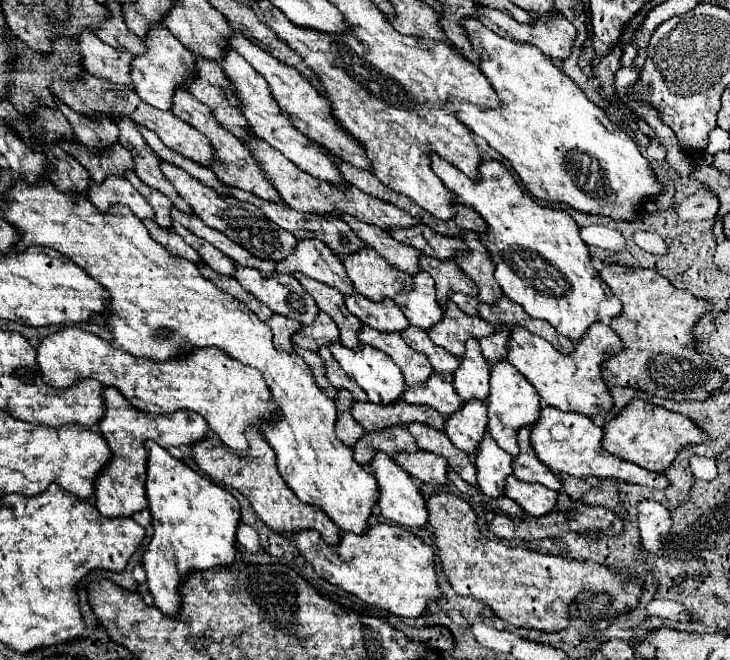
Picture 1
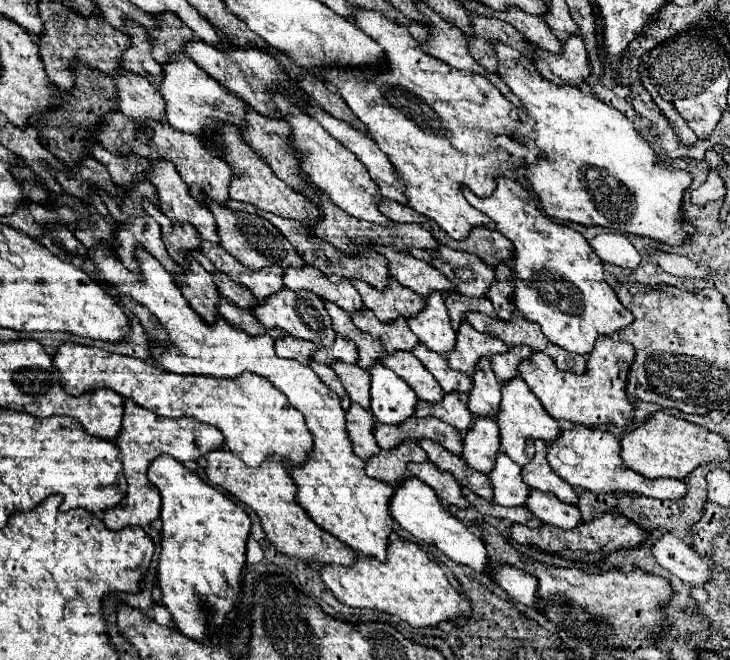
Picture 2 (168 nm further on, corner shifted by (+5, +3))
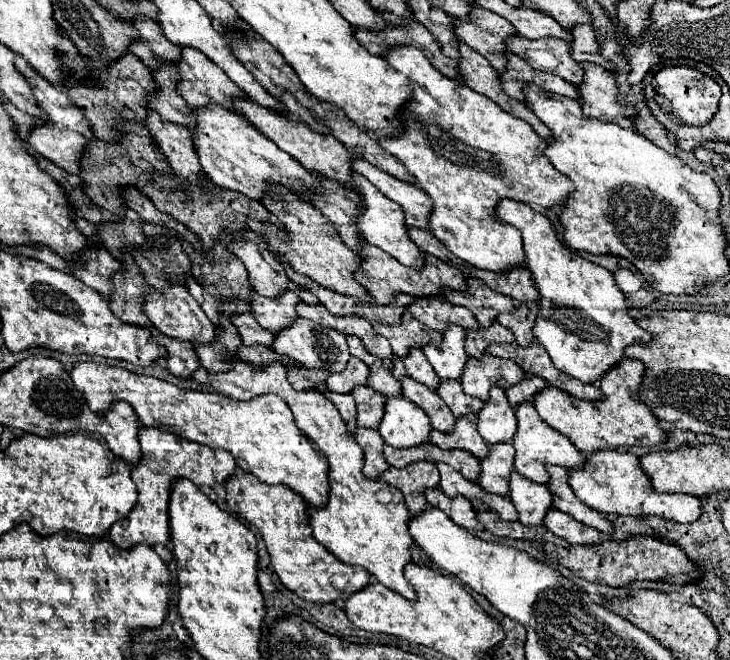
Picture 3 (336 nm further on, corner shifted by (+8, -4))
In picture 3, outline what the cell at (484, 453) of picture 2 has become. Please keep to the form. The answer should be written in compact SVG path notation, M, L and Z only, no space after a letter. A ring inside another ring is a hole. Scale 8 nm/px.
M491 445L489 457L481 459L479 485L489 493L505 497L509 493L509 477L515 471L513 457L515 457L513 445Z

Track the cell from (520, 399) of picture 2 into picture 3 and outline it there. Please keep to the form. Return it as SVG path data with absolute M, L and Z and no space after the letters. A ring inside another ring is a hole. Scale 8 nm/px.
M523 403L517 407L517 421L519 421L519 429L517 429L517 437L513 439L513 447L515 447L515 471L521 473L523 477L547 485L549 483L549 473L547 473L547 463L549 465L559 465L565 467L569 471L573 469L583 469L585 467L585 455L581 451L575 449L575 445L565 439L561 433L557 433L555 429L551 429L535 411L533 403Z

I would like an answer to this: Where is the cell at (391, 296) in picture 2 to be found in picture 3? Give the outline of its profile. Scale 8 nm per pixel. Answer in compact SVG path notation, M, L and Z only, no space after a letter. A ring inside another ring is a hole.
M409 313L405 315L405 321L401 321L401 327L397 327L397 329L393 329L389 325L381 325L381 323L373 323L373 327L377 329L377 333L381 333L391 343L391 349L397 357L407 357L413 347L423 349L431 341L435 341L435 343L441 341L439 333L425 329L425 325L421 325Z

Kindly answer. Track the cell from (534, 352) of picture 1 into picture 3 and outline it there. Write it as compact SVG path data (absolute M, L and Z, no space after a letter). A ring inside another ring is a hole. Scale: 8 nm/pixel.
M623 359L617 369L611 369L605 379L601 379L601 391L605 393L603 401L577 401L561 389L545 387L545 391L535 395L535 409L549 427L565 435L579 451L597 453L619 447L633 445L659 445L667 441L667 433L659 427L659 419L653 411L639 399L639 387L645 375L645 365L635 359Z

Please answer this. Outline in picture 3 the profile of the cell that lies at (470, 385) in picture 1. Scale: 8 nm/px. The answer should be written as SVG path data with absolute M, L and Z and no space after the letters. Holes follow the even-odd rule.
M493 389L489 401L479 413L479 433L481 437L493 445L493 443L511 443L517 431L517 417L513 407L509 405L505 391Z

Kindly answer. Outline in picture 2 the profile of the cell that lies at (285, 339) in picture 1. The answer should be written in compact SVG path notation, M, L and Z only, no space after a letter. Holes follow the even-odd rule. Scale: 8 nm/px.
M286 334L284 338L276 340L274 348L276 348L276 354L282 356L282 358L292 358L292 360L308 362L310 356L312 356L312 350L316 348L316 344L310 342L310 340L302 340L302 338Z

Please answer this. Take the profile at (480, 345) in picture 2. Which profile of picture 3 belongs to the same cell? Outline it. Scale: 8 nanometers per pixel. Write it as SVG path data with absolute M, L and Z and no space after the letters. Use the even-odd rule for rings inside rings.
M489 355L485 357L485 361L469 359L469 365L461 375L461 385L467 395L487 401L493 385L501 389L509 389L521 383L523 379L525 379L525 373L517 363Z

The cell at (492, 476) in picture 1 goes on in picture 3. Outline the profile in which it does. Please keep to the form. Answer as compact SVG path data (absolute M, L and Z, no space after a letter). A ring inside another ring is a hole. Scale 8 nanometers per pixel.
M517 473L511 477L509 497L519 513L519 521L523 525L543 525L547 511L553 507L553 493L539 483L533 483Z

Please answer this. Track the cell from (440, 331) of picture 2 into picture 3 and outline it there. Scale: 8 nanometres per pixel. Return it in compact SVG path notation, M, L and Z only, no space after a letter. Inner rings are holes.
M453 325L453 329L449 329L449 333L445 333L439 351L437 345L431 345L429 349L423 349L427 361L431 363L433 371L441 377L441 379L459 379L469 357L465 353L465 331L457 329Z

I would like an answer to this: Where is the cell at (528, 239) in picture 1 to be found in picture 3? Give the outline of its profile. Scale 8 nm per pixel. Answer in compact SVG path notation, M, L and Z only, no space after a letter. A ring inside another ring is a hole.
M503 199L497 205L497 217L513 227L517 227L523 235L523 249L525 249L525 257L527 257L527 269L533 275L533 281L537 285L537 289L541 291L541 301L539 301L539 309L541 309L541 317L537 319L537 325L533 327L535 339L539 345L543 345L553 361L553 365L557 369L561 369L563 373L571 375L573 379L581 381L581 383L597 383L609 369L613 369L623 357L625 357L625 347L631 343L647 343L651 337L635 323L635 319L629 315L629 305L627 305L627 297L623 295L623 291L617 287L615 277L611 271L583 259L575 249L567 249L559 237L555 227L549 223L549 219L545 215L541 215L539 211L531 209L525 203L519 201L511 201L511 199Z

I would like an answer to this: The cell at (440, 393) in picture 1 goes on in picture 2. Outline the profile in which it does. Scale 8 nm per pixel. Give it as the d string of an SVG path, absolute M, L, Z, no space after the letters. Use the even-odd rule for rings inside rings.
M446 392L440 402L418 400L414 414L418 418L436 416L458 430L468 430L468 426L472 424L472 414L468 414L468 406L466 406L466 394L460 392L452 392L452 394Z

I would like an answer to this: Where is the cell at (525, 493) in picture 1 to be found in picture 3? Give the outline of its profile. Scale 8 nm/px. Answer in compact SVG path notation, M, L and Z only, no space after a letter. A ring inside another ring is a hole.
M551 509L547 513L545 527L549 531L553 531L557 537L567 539L571 545L599 545L599 543L603 543L607 539L595 527L589 527L585 523L579 523L571 515L561 513L557 509Z

